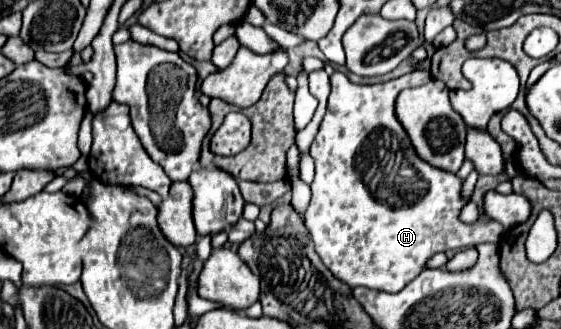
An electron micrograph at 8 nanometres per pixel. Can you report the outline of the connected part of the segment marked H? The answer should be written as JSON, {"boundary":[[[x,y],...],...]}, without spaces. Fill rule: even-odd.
{"boundary":[[[412,70],[412,72],[408,72],[408,74],[404,74],[404,76],[396,78],[396,80],[380,82],[380,84],[352,84],[352,82],[350,82],[344,74],[340,74],[340,72],[334,72],[334,76],[330,78],[330,82],[332,82],[332,94],[330,94],[330,100],[328,100],[328,112],[326,112],[326,116],[324,116],[324,120],[322,120],[322,124],[320,124],[320,130],[318,130],[318,134],[316,134],[312,146],[310,146],[310,154],[312,154],[314,162],[316,162],[316,176],[314,176],[314,182],[310,184],[310,188],[312,188],[310,210],[306,210],[304,216],[306,216],[306,228],[310,230],[310,236],[312,236],[314,244],[316,244],[316,252],[318,252],[318,256],[322,258],[322,262],[326,264],[326,268],[330,268],[330,272],[332,272],[336,278],[344,280],[344,282],[350,284],[352,288],[354,288],[354,286],[366,286],[366,288],[374,288],[374,290],[382,290],[382,292],[400,292],[408,282],[414,280],[414,276],[418,276],[418,274],[426,268],[426,262],[428,262],[434,254],[446,252],[446,250],[454,250],[454,248],[478,246],[478,244],[482,244],[482,242],[500,242],[500,240],[502,240],[504,226],[502,226],[500,222],[496,222],[496,220],[478,218],[474,224],[464,224],[464,222],[460,220],[460,210],[470,202],[470,200],[466,200],[466,198],[462,196],[462,182],[464,182],[464,180],[458,178],[458,176],[452,174],[452,172],[434,168],[434,166],[430,166],[428,162],[424,162],[424,160],[416,154],[416,150],[414,150],[414,146],[412,146],[412,142],[410,142],[406,130],[402,128],[400,120],[396,118],[396,98],[398,98],[398,94],[400,94],[402,90],[406,90],[406,88],[422,86],[422,84],[430,82],[430,78],[432,78],[430,72],[422,72],[422,70]],[[398,200],[416,200],[416,202],[402,206]]]}

